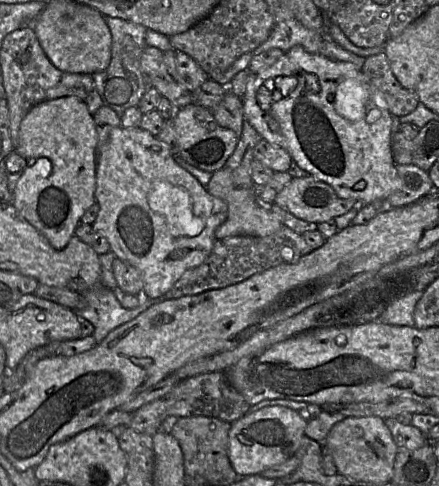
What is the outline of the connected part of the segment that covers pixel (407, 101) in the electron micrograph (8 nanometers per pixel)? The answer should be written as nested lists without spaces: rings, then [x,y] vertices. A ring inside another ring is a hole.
[[[384,52],[367,57],[361,71],[384,95],[389,112],[395,117],[407,116],[419,105],[417,94],[403,88],[394,76]]]

